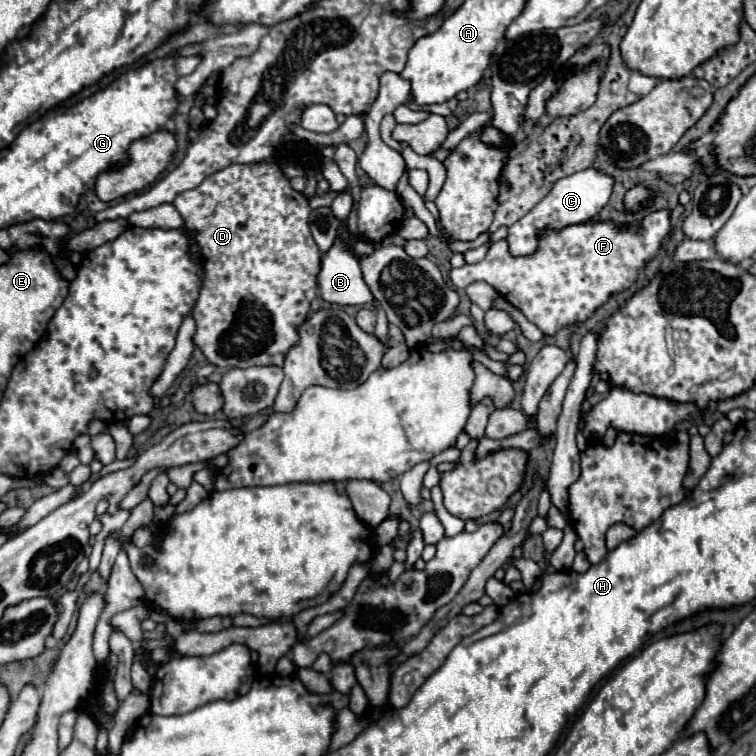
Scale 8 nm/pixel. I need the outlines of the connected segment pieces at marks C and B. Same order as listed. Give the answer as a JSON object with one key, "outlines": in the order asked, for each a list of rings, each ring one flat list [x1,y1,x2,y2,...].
{"outlines":[[[587,168,587,170,581,170,571,176,561,178,551,188,551,192,527,216,523,216,519,222,515,222,509,228,507,240,511,246,511,254,519,254,519,256,533,254,535,242,537,242,537,232,547,226,563,228,569,224,577,224,577,222,585,222,585,220,595,218,601,212,601,208,609,202,611,192,613,192,613,178,597,168]],[[341,234,335,236,333,246,321,256,317,286,319,296,329,304,365,306,373,302,373,294,363,280,359,260,349,250]]]}

